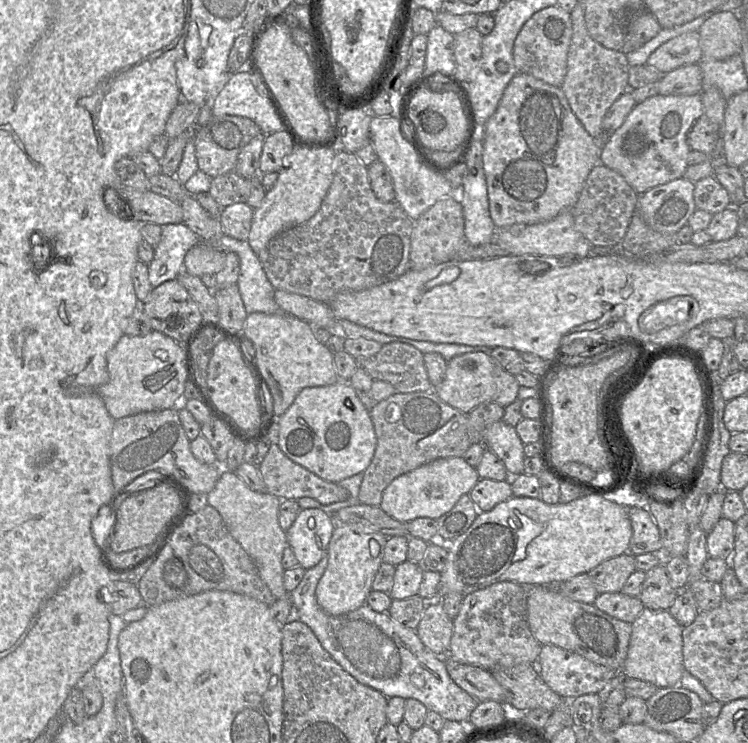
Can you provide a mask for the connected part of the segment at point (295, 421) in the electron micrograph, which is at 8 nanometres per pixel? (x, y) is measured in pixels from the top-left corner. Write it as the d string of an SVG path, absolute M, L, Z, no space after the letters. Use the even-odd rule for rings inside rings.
M338 380L328 386L306 387L291 406L279 417L278 445L293 462L325 481L338 483L370 465L377 437L368 409L353 387Z

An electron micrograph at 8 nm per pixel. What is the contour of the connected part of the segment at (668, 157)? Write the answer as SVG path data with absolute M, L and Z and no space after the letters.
M701 94L652 96L636 104L624 123L608 138L601 148L600 163L618 172L638 195L681 178L691 150L687 135L702 115Z

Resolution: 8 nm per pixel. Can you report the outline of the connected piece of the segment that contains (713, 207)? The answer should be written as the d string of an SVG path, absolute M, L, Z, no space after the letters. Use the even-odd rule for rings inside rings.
M713 175L694 183L694 203L696 209L715 214L731 206L727 190Z

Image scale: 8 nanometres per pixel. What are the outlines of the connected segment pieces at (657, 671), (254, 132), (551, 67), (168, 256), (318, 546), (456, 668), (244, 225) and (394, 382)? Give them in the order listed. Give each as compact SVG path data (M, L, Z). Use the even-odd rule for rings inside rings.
M644 608L631 624L628 652L622 670L624 676L644 680L658 688L678 686L684 671L683 627L668 610Z
M236 115L212 116L206 124L197 128L193 138L198 168L210 178L234 171L241 150L261 134L262 130L249 118Z
M549 6L534 13L518 33L513 47L513 59L518 73L531 75L561 88L566 72L568 50L572 38L569 12L559 6Z
M183 223L161 225L161 230L161 240L154 248L152 261L147 265L153 288L165 281L175 280L183 270L187 252L202 242L202 239Z
M318 508L301 509L292 526L286 531L298 565L305 570L317 565L332 538L336 521Z
M448 655L443 658L451 679L479 702L494 700L507 704L507 690L493 677L490 670L459 663Z
M236 203L223 208L220 223L226 236L248 241L254 210L247 203Z
M391 342L377 354L356 360L373 380L388 382L399 393L411 393L433 390L423 356L410 344Z

